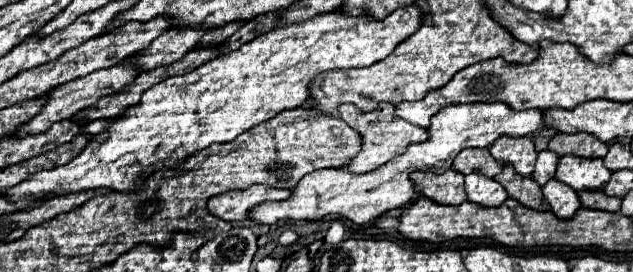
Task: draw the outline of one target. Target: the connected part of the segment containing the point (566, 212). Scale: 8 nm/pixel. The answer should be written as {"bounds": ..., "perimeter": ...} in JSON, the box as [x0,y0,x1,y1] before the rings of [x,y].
{"bounds":[543,179,581,219],"perimeter":[[[551,179],[543,185],[543,195],[547,199],[547,203],[551,205],[551,211],[559,217],[559,219],[569,219],[575,215],[575,211],[581,207],[581,201],[575,193],[575,189],[571,189],[569,185]]]}

